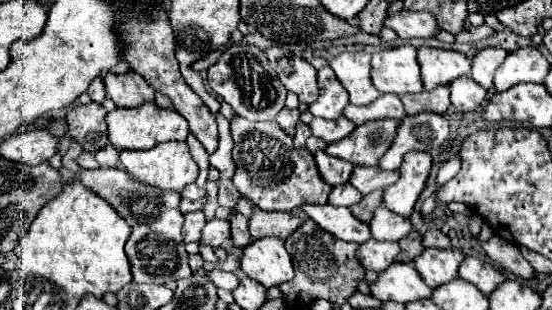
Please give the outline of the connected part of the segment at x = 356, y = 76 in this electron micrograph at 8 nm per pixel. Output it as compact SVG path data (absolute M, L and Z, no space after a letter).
M343 52L329 64L339 78L339 82L347 88L351 96L351 104L365 106L371 104L379 92L375 90L369 68L371 68L371 54L367 52Z

